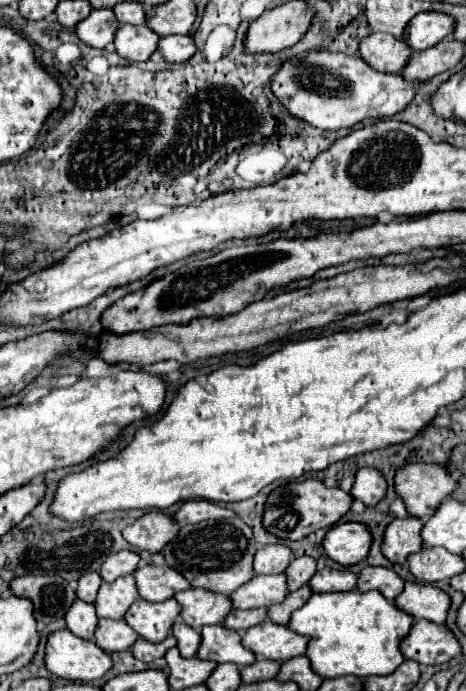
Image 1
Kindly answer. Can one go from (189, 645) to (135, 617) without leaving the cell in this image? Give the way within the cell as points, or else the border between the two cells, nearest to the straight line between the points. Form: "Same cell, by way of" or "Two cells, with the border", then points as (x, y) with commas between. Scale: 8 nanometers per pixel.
Two cells, with the border (171, 633), (175, 621), (178, 618), (180, 618)

